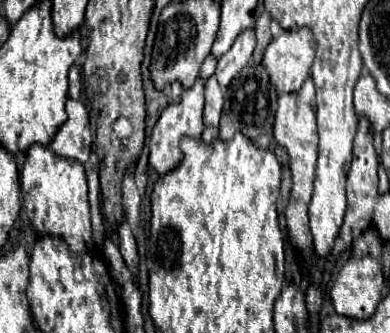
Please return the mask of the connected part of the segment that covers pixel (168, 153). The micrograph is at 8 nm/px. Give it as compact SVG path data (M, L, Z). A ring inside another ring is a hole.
M197 80L193 84L193 88L185 90L183 96L181 96L181 102L179 104L173 104L173 106L167 106L153 132L151 132L151 142L149 142L149 164L151 168L157 172L157 174L167 174L171 172L173 168L177 168L177 164L181 162L181 150L179 150L179 142L183 136L189 136L189 138L201 138L201 132L203 132L203 82Z

